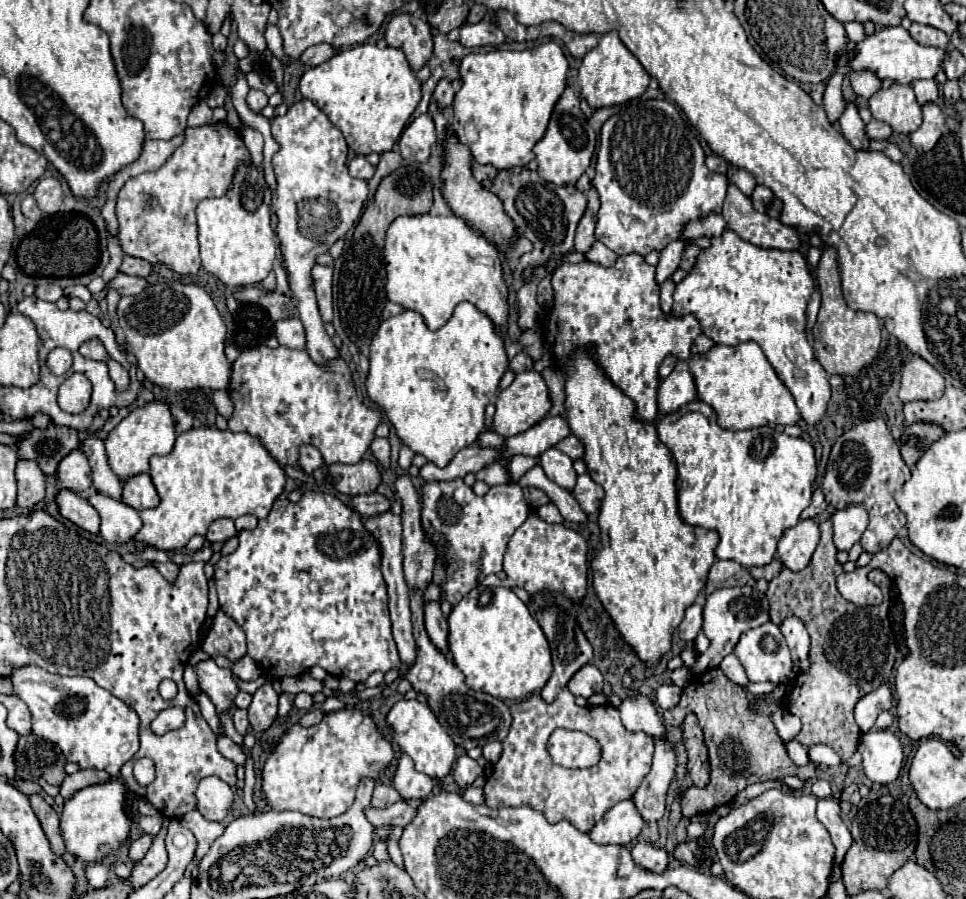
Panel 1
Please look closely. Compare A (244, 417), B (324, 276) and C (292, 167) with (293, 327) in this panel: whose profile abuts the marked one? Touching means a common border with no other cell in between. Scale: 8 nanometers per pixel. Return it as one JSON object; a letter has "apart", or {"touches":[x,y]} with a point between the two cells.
{"A":{"touches":[291,348]},"B":"apart","C":{"touches":[304,330]}}

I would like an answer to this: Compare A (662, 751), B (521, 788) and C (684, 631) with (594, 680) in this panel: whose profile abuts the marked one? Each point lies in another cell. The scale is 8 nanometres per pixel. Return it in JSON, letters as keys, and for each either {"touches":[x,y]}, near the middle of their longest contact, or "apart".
{"A":"apart","B":{"touches":[570,691]},"C":"apart"}

